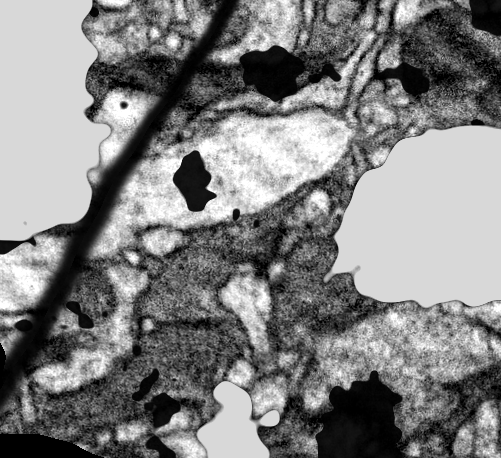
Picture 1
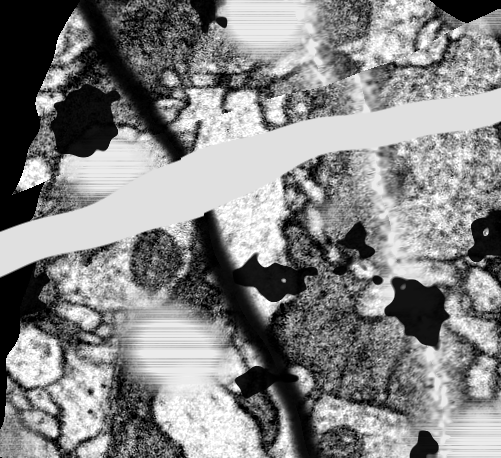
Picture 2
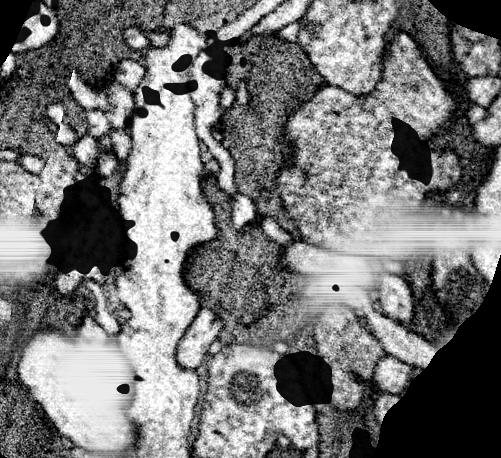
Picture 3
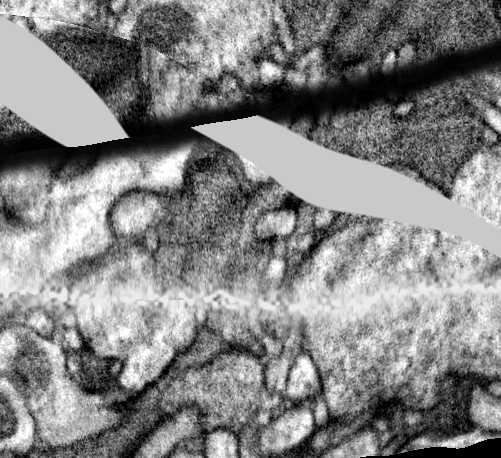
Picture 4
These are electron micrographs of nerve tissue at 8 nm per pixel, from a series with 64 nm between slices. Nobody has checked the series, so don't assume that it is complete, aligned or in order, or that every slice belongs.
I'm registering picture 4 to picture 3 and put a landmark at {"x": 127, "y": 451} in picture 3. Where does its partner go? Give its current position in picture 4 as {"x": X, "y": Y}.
{"x": 14, "y": 197}

